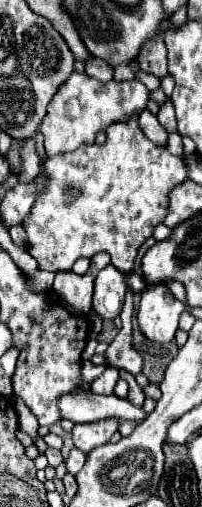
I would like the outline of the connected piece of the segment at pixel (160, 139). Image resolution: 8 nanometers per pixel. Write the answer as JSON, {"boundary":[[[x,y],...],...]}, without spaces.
{"boundary":[[[146,109],[146,111],[142,111],[142,113],[140,113],[138,123],[140,123],[142,133],[144,133],[152,143],[156,143],[156,145],[166,145],[168,133],[166,133],[166,129],[158,123],[156,115],[152,115],[152,113]]]}

